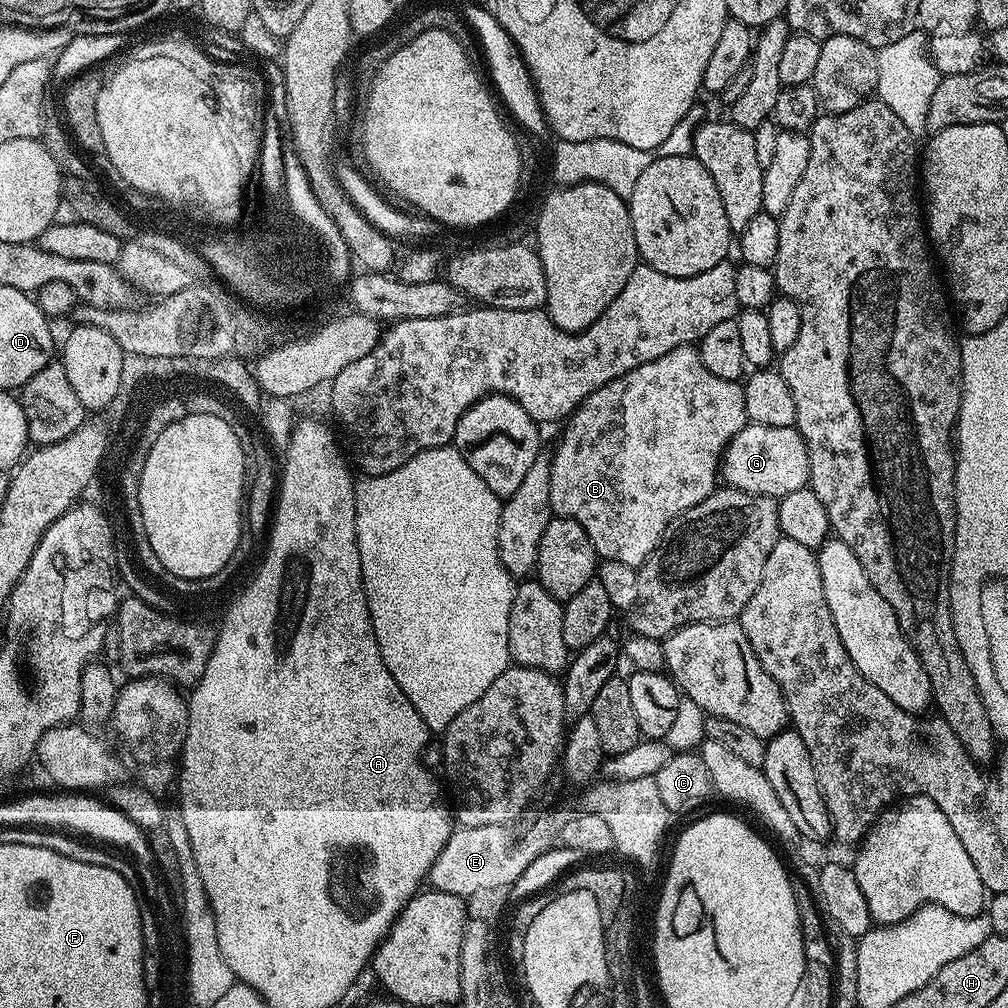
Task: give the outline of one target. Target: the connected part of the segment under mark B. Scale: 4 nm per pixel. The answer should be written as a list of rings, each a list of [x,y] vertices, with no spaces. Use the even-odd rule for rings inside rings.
[[[691,344],[678,346],[674,350],[670,350],[670,354],[662,354],[662,358],[654,358],[654,362],[639,364],[637,368],[630,370],[622,378],[604,384],[594,394],[586,397],[584,403],[568,417],[563,425],[565,428],[564,433],[560,436],[560,445],[557,446],[556,453],[551,453],[550,456],[552,461],[550,470],[552,511],[555,515],[565,516],[580,523],[582,530],[586,530],[600,560],[626,562],[626,566],[639,569],[648,555],[658,546],[666,526],[670,526],[670,522],[674,522],[674,518],[678,518],[686,510],[698,506],[698,502],[702,502],[709,494],[716,491],[724,452],[734,436],[748,423],[743,383],[718,378],[718,374],[710,374],[710,370],[706,370],[706,366],[702,362],[699,347]]]

